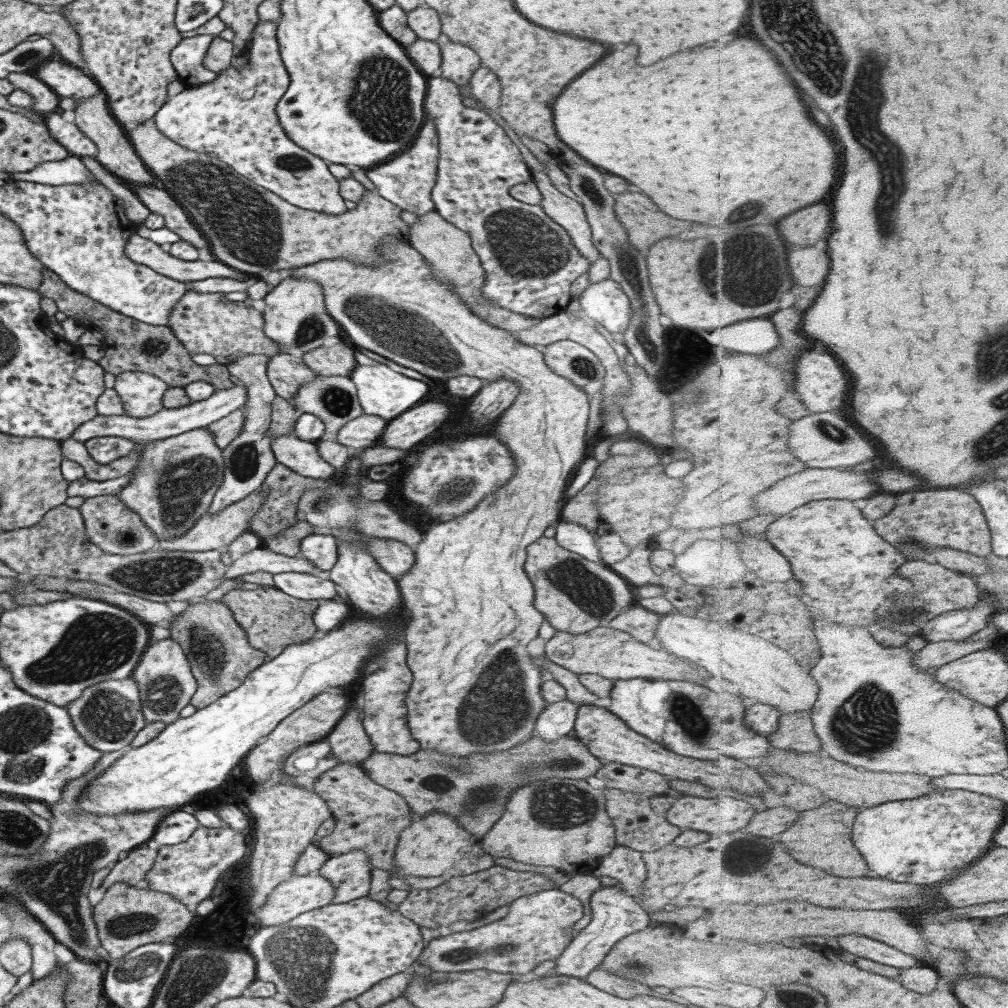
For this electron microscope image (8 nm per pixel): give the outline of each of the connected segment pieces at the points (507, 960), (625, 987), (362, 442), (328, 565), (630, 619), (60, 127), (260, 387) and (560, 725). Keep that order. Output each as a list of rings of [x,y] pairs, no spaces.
[[[558,888],[548,889],[548,890],[541,890],[540,892],[533,892],[532,894],[527,894],[526,896],[521,896],[511,902],[509,904],[509,912],[506,916],[503,916],[501,919],[495,920],[494,922],[485,924],[477,929],[467,930],[467,931],[460,931],[455,933],[450,933],[449,935],[444,935],[438,938],[433,938],[425,947],[423,947],[423,951],[419,956],[419,962],[428,968],[431,968],[434,972],[460,972],[460,971],[494,971],[499,973],[512,973],[514,972],[515,975],[518,974],[526,974],[533,970],[540,962],[544,962],[544,960],[556,960],[561,954],[562,951],[570,944],[570,941],[573,940],[574,936],[574,929],[572,926],[576,924],[580,918],[582,918],[584,914],[584,904],[580,901],[580,899],[570,895],[566,892]]]
[[[594,969],[588,976],[584,977],[584,982],[608,994],[618,996],[618,998],[655,994],[654,990],[648,987],[648,985],[612,974],[604,969]]]
[[[362,413],[346,423],[334,440],[353,452],[362,452],[379,444],[387,423],[383,418]]]
[[[312,533],[302,539],[300,543],[300,557],[307,559],[320,571],[329,571],[337,562],[338,545],[336,538],[332,535],[321,535]]]
[[[632,606],[628,612],[614,617],[609,626],[631,634],[640,642],[649,644],[655,636],[655,628],[661,616],[640,606]]]
[[[61,111],[52,112],[45,118],[49,134],[64,148],[67,148],[70,154],[75,156],[93,156],[97,155],[97,146],[92,140],[80,132],[76,124],[66,122],[62,118]]]
[[[256,353],[242,358],[238,357],[232,364],[227,365],[229,373],[240,380],[238,384],[246,385],[248,391],[247,403],[242,408],[245,410],[245,423],[241,434],[226,448],[222,449],[225,464],[223,481],[217,488],[205,514],[220,512],[227,506],[246,498],[255,490],[259,490],[263,486],[268,473],[277,463],[271,447],[272,438],[267,434],[271,423],[271,402],[276,395],[267,377],[268,361],[267,356]]]
[[[567,698],[547,704],[538,715],[535,733],[545,741],[553,741],[572,734],[575,730],[578,709],[577,704],[570,702]]]

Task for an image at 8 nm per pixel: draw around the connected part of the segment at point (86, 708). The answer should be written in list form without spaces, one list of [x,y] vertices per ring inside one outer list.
[[[132,677],[124,680],[106,680],[90,686],[66,706],[75,729],[96,750],[103,753],[120,750],[133,742],[133,738],[147,725],[142,712],[140,688]]]

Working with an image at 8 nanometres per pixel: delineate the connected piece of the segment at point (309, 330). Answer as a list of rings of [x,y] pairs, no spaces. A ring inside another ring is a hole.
[[[288,274],[265,296],[264,332],[282,353],[301,357],[305,352],[324,347],[327,338],[338,337],[339,324],[325,307],[325,296],[320,283],[312,279],[297,279]]]

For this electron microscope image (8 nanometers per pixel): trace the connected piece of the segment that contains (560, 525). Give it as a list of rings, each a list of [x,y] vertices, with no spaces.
[[[558,520],[555,527],[555,540],[561,548],[580,554],[590,562],[603,563],[598,552],[598,545],[596,545],[597,534],[589,533],[582,525],[564,524],[562,520]]]

